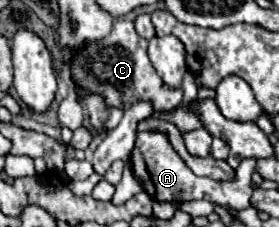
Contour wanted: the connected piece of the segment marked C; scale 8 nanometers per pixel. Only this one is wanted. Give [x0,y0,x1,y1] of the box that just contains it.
[68,19,182,111]

